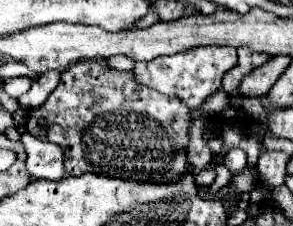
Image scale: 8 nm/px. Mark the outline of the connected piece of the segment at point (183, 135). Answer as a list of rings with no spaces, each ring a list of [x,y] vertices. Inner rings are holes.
[[[78,61],[62,71],[58,87],[50,93],[44,105],[40,105],[40,109],[30,109],[26,117],[26,129],[30,135],[62,147],[68,175],[96,173],[140,183],[172,183],[182,177],[182,173],[188,169],[188,125],[190,109],[182,101],[138,85],[130,71],[110,69],[104,65],[104,61]],[[40,117],[48,119],[46,131],[38,127]]]

